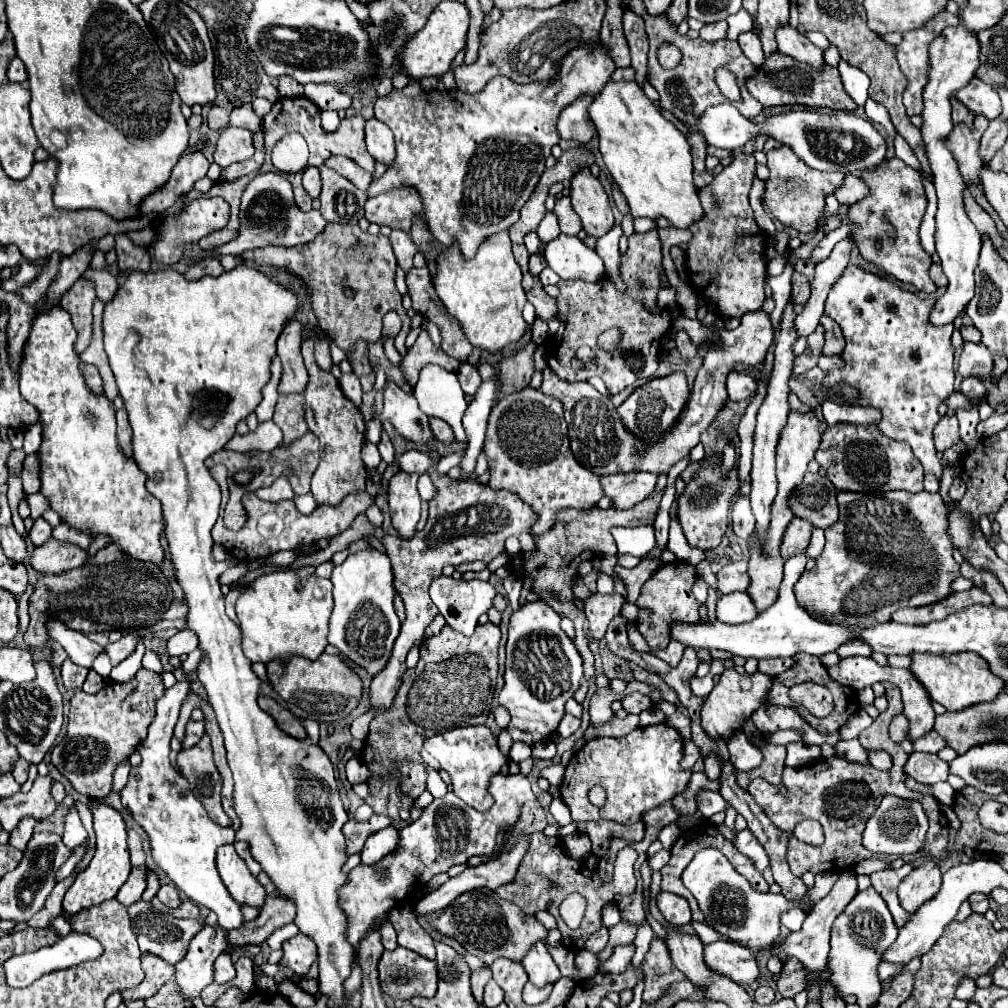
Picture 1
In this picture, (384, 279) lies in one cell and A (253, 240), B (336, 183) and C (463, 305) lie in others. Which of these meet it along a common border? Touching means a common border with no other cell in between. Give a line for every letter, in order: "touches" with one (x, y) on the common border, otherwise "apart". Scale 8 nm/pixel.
A: touches (285, 246)
B: touches (341, 222)
C: apart

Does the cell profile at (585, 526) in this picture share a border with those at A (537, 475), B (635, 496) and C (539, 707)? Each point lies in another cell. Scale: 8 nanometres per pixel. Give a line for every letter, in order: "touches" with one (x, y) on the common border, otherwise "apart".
A: touches (563, 508)
B: touches (630, 507)
C: touches (581, 657)

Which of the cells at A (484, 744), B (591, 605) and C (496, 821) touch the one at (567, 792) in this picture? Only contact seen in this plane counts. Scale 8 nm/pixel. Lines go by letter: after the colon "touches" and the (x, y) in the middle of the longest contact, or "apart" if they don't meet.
A: apart
B: apart
C: apart

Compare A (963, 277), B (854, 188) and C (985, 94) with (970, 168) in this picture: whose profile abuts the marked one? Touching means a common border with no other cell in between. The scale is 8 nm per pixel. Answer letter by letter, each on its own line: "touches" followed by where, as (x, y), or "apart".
A: touches (955, 158)
B: apart
C: touches (982, 114)

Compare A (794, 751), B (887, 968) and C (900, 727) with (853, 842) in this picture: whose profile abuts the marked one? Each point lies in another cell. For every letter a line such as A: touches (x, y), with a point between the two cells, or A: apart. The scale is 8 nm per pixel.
A: touches (799, 767)
B: apart
C: touches (888, 727)

